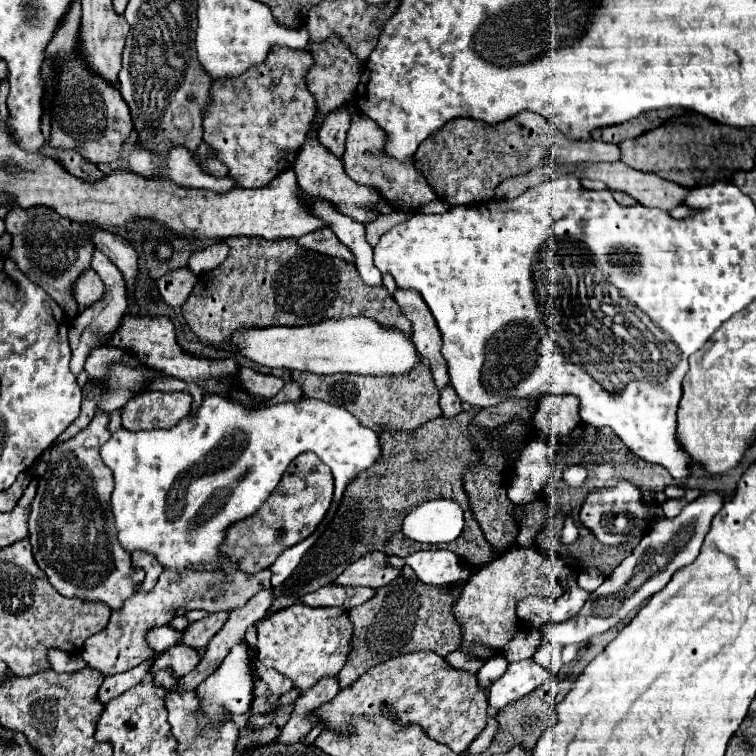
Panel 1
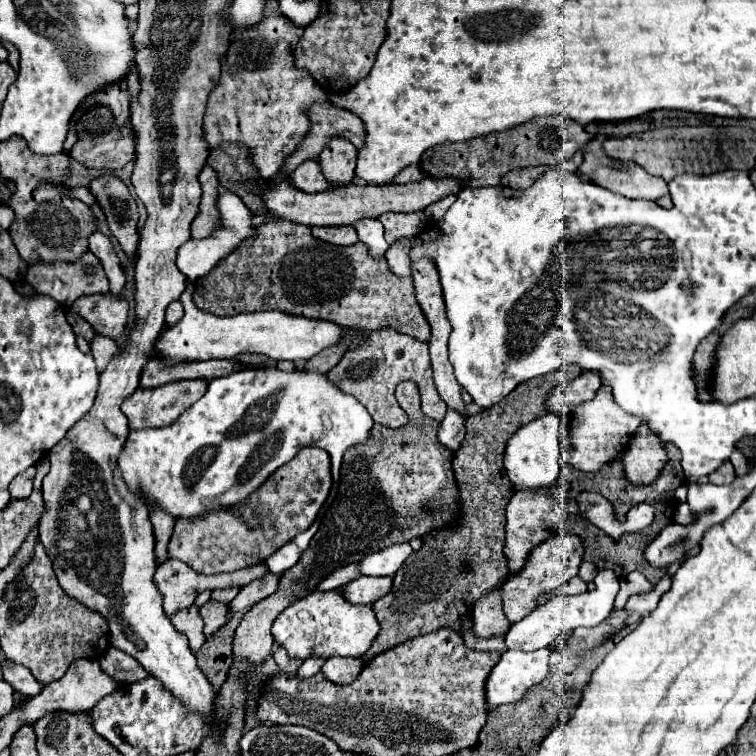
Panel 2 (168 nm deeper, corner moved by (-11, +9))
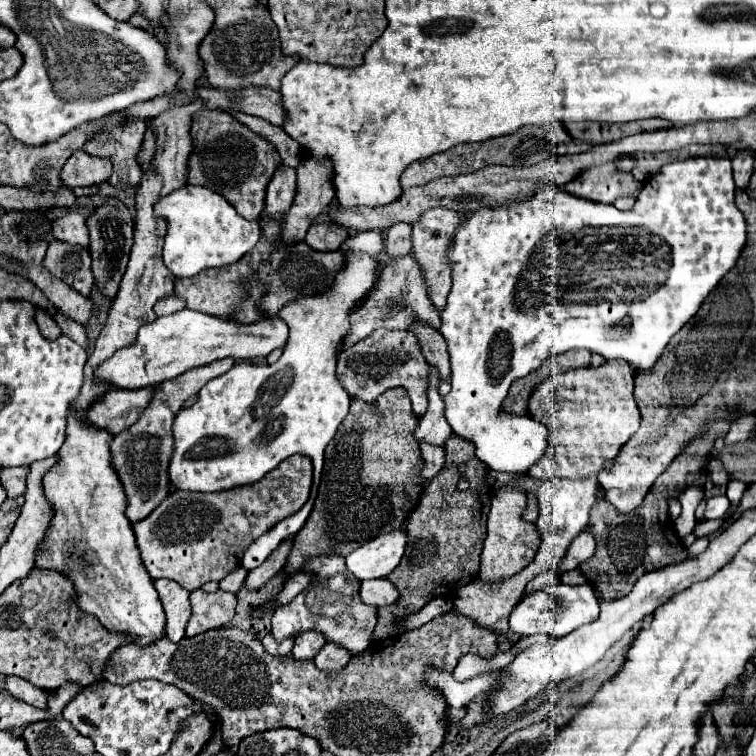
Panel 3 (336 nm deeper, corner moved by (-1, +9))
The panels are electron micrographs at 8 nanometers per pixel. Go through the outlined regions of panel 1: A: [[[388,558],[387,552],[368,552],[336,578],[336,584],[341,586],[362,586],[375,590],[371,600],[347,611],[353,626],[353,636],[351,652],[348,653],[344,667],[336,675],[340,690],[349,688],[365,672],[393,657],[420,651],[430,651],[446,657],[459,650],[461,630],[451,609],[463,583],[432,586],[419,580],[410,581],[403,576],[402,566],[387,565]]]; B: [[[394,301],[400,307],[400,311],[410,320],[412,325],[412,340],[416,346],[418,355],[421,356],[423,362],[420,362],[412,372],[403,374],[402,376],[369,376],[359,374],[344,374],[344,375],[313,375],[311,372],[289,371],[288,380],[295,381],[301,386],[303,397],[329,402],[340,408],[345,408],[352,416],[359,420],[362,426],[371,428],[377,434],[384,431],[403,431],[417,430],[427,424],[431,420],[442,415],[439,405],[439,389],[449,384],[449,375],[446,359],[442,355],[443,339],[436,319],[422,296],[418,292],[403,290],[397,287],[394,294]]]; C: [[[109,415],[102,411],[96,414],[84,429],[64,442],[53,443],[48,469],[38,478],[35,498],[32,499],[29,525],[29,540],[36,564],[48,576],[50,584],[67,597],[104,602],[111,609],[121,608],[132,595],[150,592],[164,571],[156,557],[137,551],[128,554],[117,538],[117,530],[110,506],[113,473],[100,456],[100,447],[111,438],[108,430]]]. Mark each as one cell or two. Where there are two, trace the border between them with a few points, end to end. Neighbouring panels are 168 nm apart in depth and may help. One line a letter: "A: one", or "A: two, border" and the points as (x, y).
A: two, border (402, 576), (399, 575), (389, 584), (375, 591)
B: two, border (423, 359), (428, 362), (432, 379), (438, 389)
C: two, border (131, 555), (131, 564), (144, 573), (143, 579), (134, 587), (135, 592)

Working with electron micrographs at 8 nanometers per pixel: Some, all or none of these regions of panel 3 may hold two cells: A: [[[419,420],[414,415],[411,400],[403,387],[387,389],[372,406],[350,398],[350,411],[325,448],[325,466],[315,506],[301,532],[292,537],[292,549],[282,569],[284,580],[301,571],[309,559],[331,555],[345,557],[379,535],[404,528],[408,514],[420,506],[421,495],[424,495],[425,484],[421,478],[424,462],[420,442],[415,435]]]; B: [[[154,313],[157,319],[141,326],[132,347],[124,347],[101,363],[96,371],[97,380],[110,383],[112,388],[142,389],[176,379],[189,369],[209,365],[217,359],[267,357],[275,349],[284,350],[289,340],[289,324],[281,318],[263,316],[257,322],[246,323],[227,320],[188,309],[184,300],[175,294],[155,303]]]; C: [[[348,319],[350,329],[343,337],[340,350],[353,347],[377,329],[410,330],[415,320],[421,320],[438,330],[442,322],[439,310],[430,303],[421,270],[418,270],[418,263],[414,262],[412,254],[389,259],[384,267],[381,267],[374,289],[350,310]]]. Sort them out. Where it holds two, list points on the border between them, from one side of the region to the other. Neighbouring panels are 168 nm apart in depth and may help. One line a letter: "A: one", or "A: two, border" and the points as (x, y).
A: one
B: two, border (186, 308), (171, 313), (157, 317)
C: one

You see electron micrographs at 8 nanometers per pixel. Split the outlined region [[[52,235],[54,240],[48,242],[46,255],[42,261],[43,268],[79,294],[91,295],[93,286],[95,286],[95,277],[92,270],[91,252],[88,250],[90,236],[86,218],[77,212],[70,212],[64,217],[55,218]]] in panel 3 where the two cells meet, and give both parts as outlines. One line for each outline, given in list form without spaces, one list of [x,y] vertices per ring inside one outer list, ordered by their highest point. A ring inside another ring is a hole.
[[[70,212],[64,217],[55,218],[52,235],[54,240],[85,247],[85,249],[88,249],[90,245],[86,218],[81,213]]]
[[[51,240],[48,242],[42,266],[69,288],[89,296],[95,286],[91,252],[85,247]]]

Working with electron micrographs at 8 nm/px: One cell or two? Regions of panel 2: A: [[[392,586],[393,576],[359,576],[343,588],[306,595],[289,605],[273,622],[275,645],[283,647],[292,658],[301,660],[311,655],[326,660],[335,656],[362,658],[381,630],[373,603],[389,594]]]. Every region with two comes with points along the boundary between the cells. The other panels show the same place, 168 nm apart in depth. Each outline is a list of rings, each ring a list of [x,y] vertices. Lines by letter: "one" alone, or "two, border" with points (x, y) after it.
A: two, border (342, 588), (342, 595), (348, 601), (372, 604)

